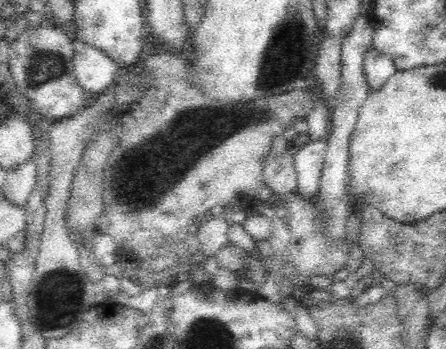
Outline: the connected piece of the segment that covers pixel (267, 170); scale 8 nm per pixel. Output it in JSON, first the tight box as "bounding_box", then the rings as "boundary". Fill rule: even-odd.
{"bounding_box":[262,151,298,195],"boundary":[[[270,151],[264,161],[262,176],[272,194],[287,195],[295,192],[298,179],[294,170],[294,156],[287,151],[280,155]]]}

